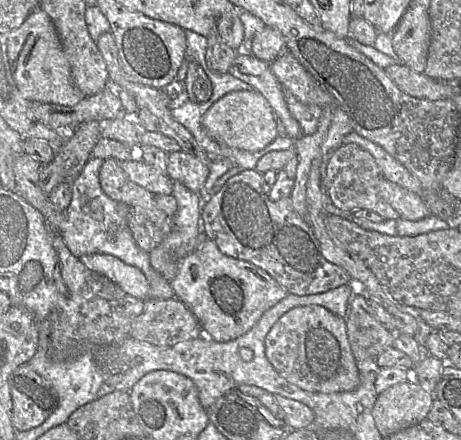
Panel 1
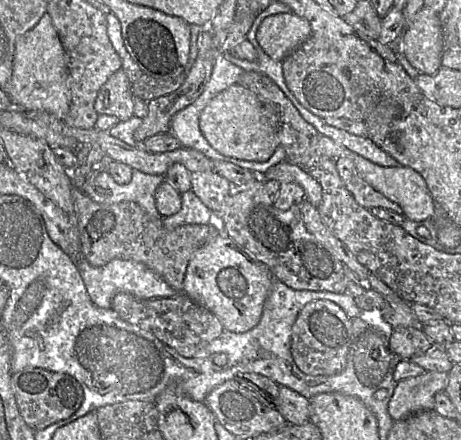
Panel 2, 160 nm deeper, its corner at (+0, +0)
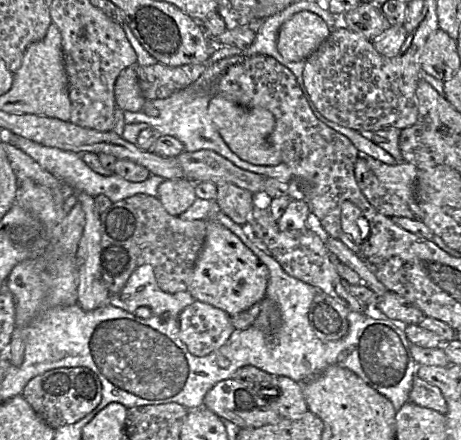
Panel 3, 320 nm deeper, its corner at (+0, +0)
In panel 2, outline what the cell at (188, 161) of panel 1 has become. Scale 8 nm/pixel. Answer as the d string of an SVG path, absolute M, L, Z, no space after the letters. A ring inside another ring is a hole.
M193 172L191 191L213 212L220 211L230 196L231 186L226 178L214 172Z

